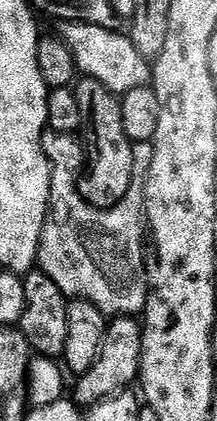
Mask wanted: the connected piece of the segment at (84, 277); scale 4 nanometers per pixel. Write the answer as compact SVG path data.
M45 130L42 141L40 142L42 149L46 153L48 163L52 166L52 180L50 181L50 211L44 219L44 228L42 229L42 237L40 238L40 253L38 256L39 270L44 271L58 285L58 289L62 289L62 293L68 296L69 300L85 299L94 305L98 305L98 309L102 309L102 313L109 317L119 317L121 315L139 316L143 312L145 305L148 303L148 263L146 255L144 259L144 243L146 247L146 220L144 218L144 194L146 193L146 181L150 173L150 161L154 161L154 146L152 143L138 143L134 147L134 177L130 181L130 193L126 193L126 197L122 197L122 201L113 207L107 207L105 211L92 207L80 196L80 188L78 180L82 174L82 143L76 135L67 135L66 133L54 133Z

